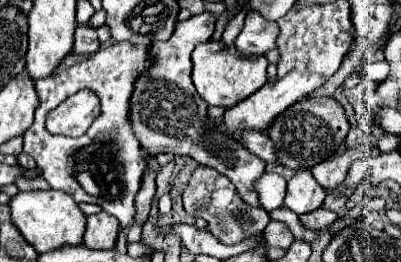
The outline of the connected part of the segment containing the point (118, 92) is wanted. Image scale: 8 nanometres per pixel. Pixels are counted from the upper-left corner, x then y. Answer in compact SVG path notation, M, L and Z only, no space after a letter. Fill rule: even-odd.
M126 41L114 43L110 47L102 47L88 59L84 59L78 65L72 65L70 69L50 75L46 79L36 81L36 93L40 99L40 105L36 109L34 125L22 135L24 137L24 153L28 153L42 177L50 183L52 189L66 191L74 197L76 203L96 203L106 213L114 215L122 227L128 227L128 243L142 241L142 225L132 225L134 215L134 197L140 189L142 175L146 173L146 153L142 151L138 139L134 137L130 123L128 123L128 99L132 93L132 85L136 75L140 75L148 67L146 47L134 47ZM80 89L92 89L100 99L101 112L98 121L92 123L92 127L78 139L52 135L46 131L46 115L48 111L56 109L62 101L66 101L70 95L78 93ZM90 173L94 183L98 185L100 193L90 195L80 185L78 175Z

